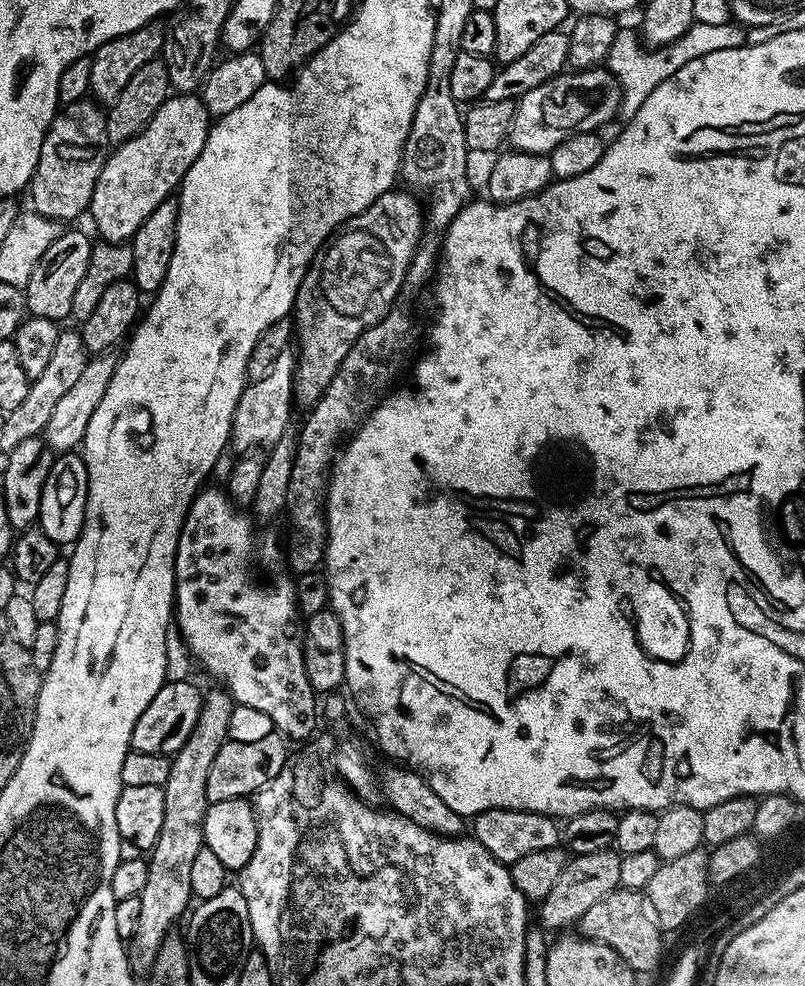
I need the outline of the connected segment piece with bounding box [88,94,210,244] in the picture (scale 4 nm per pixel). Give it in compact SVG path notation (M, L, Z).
M172 94L137 136L115 145L107 153L88 204L90 217L96 223L95 235L110 244L131 241L138 226L184 183L184 175L202 154L202 146L206 146L209 127L210 117L199 95Z

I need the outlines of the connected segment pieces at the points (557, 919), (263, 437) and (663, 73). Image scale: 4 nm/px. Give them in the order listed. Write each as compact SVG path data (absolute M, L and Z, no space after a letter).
M607 848L594 854L582 854L581 856L572 856L565 863L562 874L558 874L558 882L550 886L550 894L539 901L540 908L539 923L545 929L564 928L567 924L575 925L590 910L590 906L602 902L606 894L610 894L620 888L620 858L621 853Z
M291 347L282 350L266 378L245 383L244 393L242 398L238 398L238 406L232 419L230 444L233 449L237 448L237 453L248 454L253 450L267 450L289 431L288 419L292 416L292 408L294 409L297 359L297 353Z
M728 21L721 25L707 25L705 23L694 23L690 30L676 39L673 43L659 45L646 50L638 42L640 39L630 28L619 27L615 34L614 43L608 51L606 66L615 74L621 88L621 115L631 118L646 98L650 96L666 80L672 77L686 63L696 58L704 57L706 54L714 53L717 50L741 48L746 44L747 27L735 21Z

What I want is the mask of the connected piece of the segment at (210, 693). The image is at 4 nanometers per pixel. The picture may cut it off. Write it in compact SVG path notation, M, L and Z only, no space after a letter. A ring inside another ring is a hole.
M220 686L212 687L216 688L204 692L202 710L190 738L186 738L182 750L171 757L170 778L166 778L163 786L166 811L162 813L162 830L147 857L146 886L139 895L142 914L138 914L138 926L130 941L130 960L137 969L151 969L162 942L173 931L172 923L189 911L194 900L190 890L190 873L194 871L194 857L204 847L204 823L209 806L206 777L210 775L214 758L218 758L218 750L222 750L229 739L230 714L234 707L229 692Z

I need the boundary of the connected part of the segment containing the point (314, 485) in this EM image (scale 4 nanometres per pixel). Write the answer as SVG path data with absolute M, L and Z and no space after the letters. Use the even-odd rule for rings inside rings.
M393 307L374 327L367 328L354 342L354 346L350 346L350 354L346 354L342 366L338 366L330 386L320 396L318 403L311 405L309 412L312 413L304 429L299 429L294 471L290 473L290 490L286 494L286 516L292 519L296 527L286 547L286 559L293 573L313 571L319 565L316 563L319 560L321 563L328 551L326 489L330 469L341 443L340 432L355 432L364 423L368 413L393 387L391 384L408 364L404 355L415 346L416 340L412 337L412 316L400 307Z

